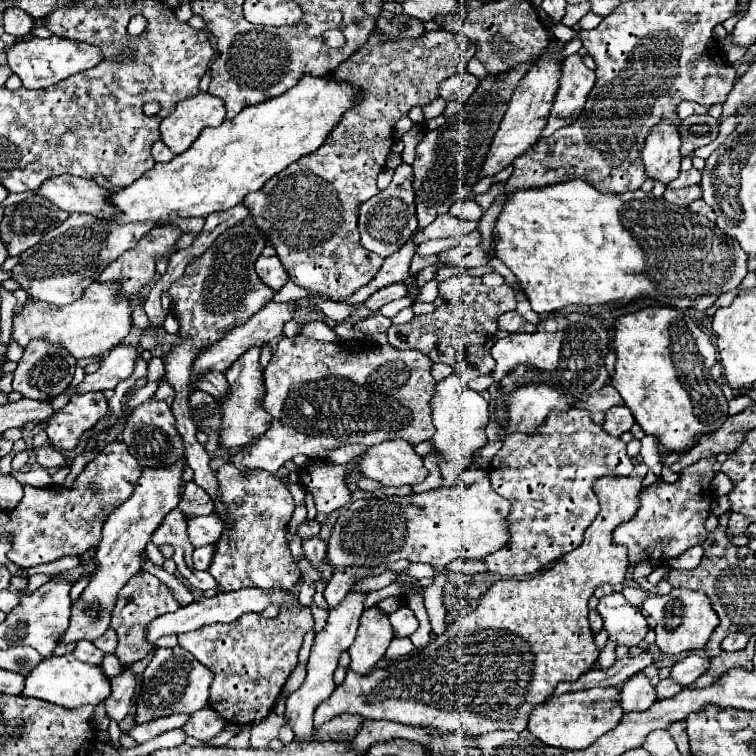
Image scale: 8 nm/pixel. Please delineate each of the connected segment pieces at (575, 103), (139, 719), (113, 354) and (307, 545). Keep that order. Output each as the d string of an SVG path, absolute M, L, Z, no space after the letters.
M578 53L564 59L562 83L558 95L554 97L554 107L550 111L550 119L542 131L542 137L550 137L556 129L570 125L580 115L586 97L594 87L594 81L596 73L582 63L582 57Z
M180 645L172 649L156 649L154 659L142 675L142 691L136 699L136 723L146 723L172 713L194 713L208 705L208 689L214 673L194 659Z
M132 345L114 347L104 357L100 369L92 375L86 375L86 379L76 387L76 393L114 389L120 381L124 381L132 375L132 371L136 369L138 357L140 357L140 351Z
M316 535L316 537L308 537L302 541L302 549L304 549L304 555L308 557L308 561L322 573L322 577L330 579L332 577L332 569L330 565L324 563L324 553L326 553L326 541Z

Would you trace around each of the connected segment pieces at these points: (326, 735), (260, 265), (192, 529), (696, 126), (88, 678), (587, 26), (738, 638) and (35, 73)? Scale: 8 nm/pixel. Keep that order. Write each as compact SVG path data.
M338 715L316 729L316 739L330 739L330 741L352 741L364 725L364 717L360 715Z
M260 255L256 259L256 273L262 279L262 283L266 283L266 285L272 287L272 291L280 291L288 283L288 279L290 279L286 275L284 265L280 263L280 259L276 255L274 257Z
M216 513L206 515L206 517L192 517L188 519L188 539L194 547L210 545L216 543L220 533L222 533L222 521L218 519Z
M682 121L682 125L680 125L680 139L682 139L680 153L682 155L692 153L694 149L714 141L716 135L718 135L718 125L708 125L708 123L692 123L692 125L688 125L686 121Z
M52 655L52 657L46 657L42 663L38 663L38 667L34 667L34 671L30 671L30 675L24 677L22 695L44 699L70 709L86 703L98 705L110 695L110 679L96 665L82 663L72 655L62 655L62 657Z
M589 12L584 17L582 17L581 20L572 27L572 29L577 32L594 29L594 27L597 27L600 24L602 19L602 16L593 12Z
M732 633L732 635L726 635L726 639L722 641L722 649L724 651L738 651L738 649L744 649L746 643L748 643L748 635L746 633Z
M48 37L48 39L30 39L30 41L18 41L10 47L6 47L6 59L12 73L16 73L22 79L22 85L26 89L44 89L50 85L56 85L58 81L86 71L102 61L102 53L98 47L88 43L74 43L70 39L62 37Z

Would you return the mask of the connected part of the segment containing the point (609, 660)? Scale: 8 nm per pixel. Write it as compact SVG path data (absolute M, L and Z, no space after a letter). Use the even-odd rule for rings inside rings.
M606 643L606 647L600 651L600 657L598 657L598 663L600 663L600 669L608 669L608 667L612 667L614 665L614 661L616 661L616 655L614 655L614 643Z

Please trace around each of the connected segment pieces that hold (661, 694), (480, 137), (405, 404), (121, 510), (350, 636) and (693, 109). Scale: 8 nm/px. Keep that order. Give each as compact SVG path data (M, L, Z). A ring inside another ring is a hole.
M664 679L656 685L656 695L658 699L666 699L666 697L674 697L682 687L678 683L674 683L672 679Z
M534 59L522 65L516 65L506 75L498 75L498 77L488 75L486 79L482 79L478 91L474 91L468 103L462 103L460 111L452 119L448 117L448 121L440 129L428 131L424 139L418 143L416 159L412 163L412 169L414 169L412 187L416 193L418 229L428 227L438 215L448 213L452 205L464 199L470 199L472 189L480 177L482 163L486 159L492 137L498 131L506 105L512 97L512 91L532 65L534 65Z
M282 337L272 361L264 369L266 399L262 407L272 415L270 429L252 445L244 447L230 461L242 469L264 469L276 473L286 461L302 453L310 459L326 459L334 449L352 443L378 445L390 439L404 439L410 445L432 439L430 399L434 395L434 377L430 375L432 361L420 351L398 351L396 347L378 343L326 343L308 337Z
M184 461L172 465L172 467L160 467L160 469L144 469L134 493L118 505L112 515L104 521L102 529L102 541L96 547L96 567L90 575L90 585L82 591L82 595L72 603L72 617L70 625L64 631L62 639L58 643L76 643L80 639L94 641L98 635L102 635L110 627L112 611L116 605L118 591L128 583L128 579L144 569L144 551L146 545L152 539L152 533L160 527L166 513L178 507L180 493L182 493L182 467ZM94 609L94 615L90 611Z
M348 593L348 597L330 611L328 615L328 621L326 621L326 627L322 633L316 635L316 641L312 645L312 653L310 653L310 661L308 661L308 673L306 673L306 679L304 683L300 685L300 689L296 689L288 699L286 699L286 711L284 711L284 719L286 719L286 725L292 727L294 731L294 737L296 737L296 743L308 743L308 741L314 741L314 725L312 725L312 715L314 715L314 709L334 691L334 681L332 681L332 675L338 667L338 657L348 651L348 647L352 645L354 641L354 635L356 635L356 629L358 629L358 619L364 611L364 593Z
M682 101L682 103L678 103L678 111L676 113L678 113L680 119L686 119L688 115L694 115L694 113L704 115L704 113L708 113L708 109L698 105L698 103L694 103L694 101Z

